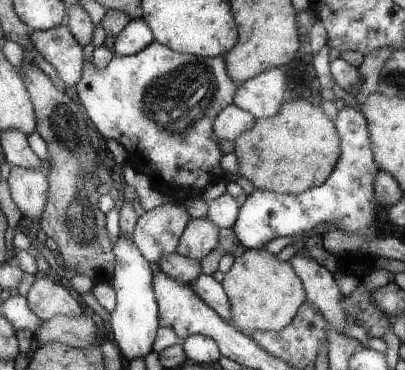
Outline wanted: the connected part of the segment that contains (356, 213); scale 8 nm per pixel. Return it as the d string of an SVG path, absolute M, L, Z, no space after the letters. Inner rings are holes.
M360 102L357 106L357 108L349 105L345 106L342 110L339 110L336 121L334 121L340 138L341 155L333 174L330 174L327 182L298 195L255 189L248 196L246 202L242 204L242 207L239 208L239 216L233 227L234 234L240 245L243 245L246 249L262 249L272 239L279 237L294 238L294 236L299 238L306 235L304 238L306 240L311 235L322 236L324 232L332 227L341 227L347 232L358 234L366 239L374 239L374 236L376 236L376 216L374 216L372 210L378 204L378 202L374 202L376 197L376 188L374 188L376 180L374 178L378 176L378 172L381 172L381 170L378 168L372 142L369 138L368 120L365 118L364 111L361 110ZM323 222L329 222L331 226L325 228L322 234L312 232L317 224Z

